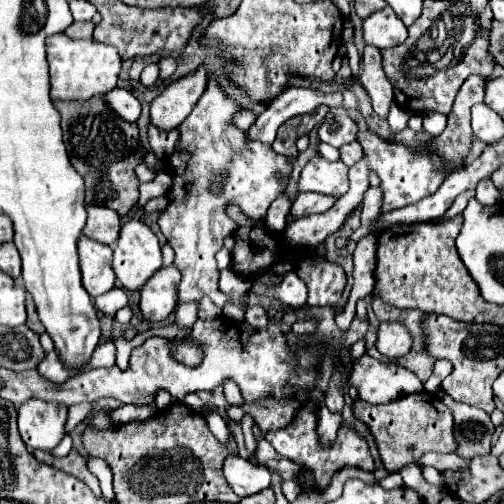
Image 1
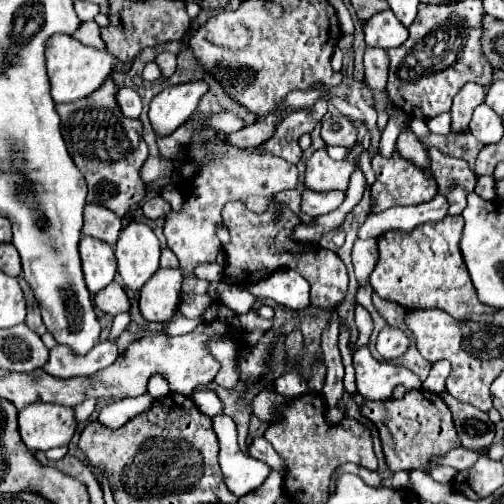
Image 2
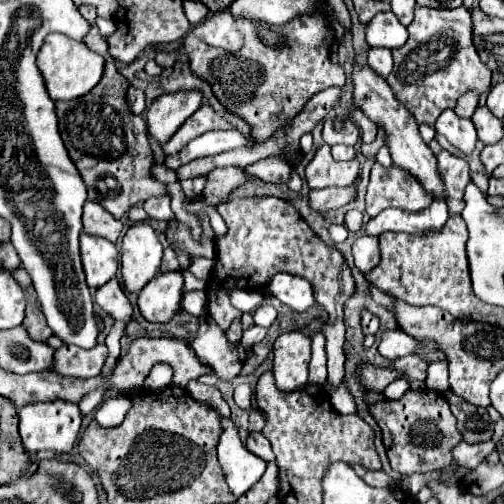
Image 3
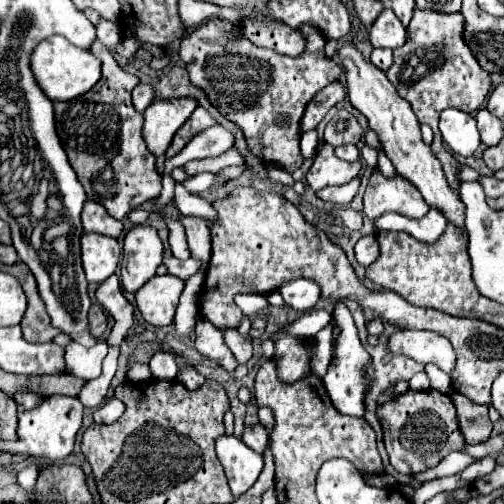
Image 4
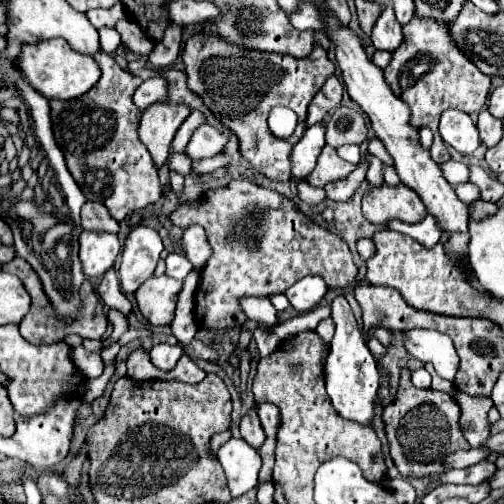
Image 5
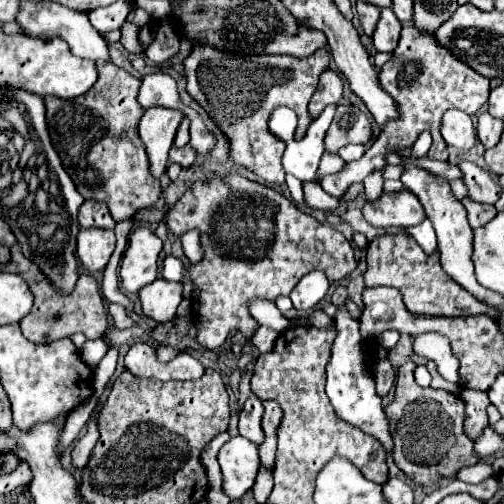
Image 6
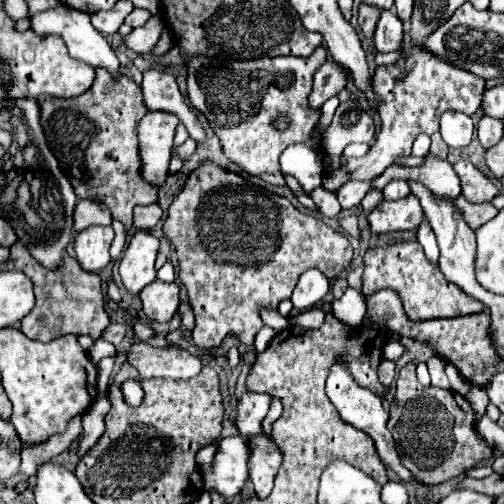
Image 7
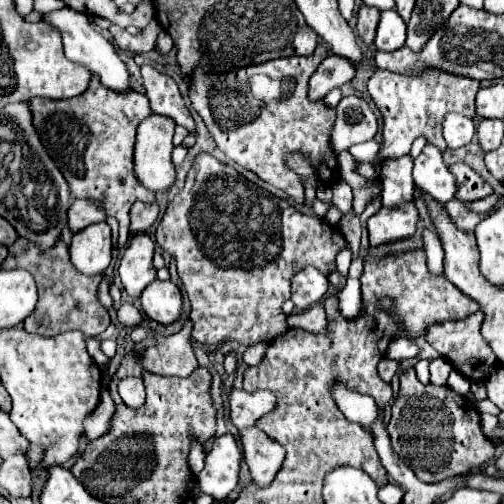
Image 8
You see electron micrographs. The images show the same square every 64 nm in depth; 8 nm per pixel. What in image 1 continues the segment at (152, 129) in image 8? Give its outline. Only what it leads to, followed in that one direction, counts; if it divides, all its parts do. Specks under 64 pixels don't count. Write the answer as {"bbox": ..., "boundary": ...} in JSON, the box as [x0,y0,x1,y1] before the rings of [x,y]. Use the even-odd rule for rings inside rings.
{"bbox":[150,68,204,132],"boundary":[[[198,68],[196,72],[170,82],[150,104],[150,122],[170,132],[178,128],[186,116],[196,106],[196,100],[204,94],[204,68]]]}

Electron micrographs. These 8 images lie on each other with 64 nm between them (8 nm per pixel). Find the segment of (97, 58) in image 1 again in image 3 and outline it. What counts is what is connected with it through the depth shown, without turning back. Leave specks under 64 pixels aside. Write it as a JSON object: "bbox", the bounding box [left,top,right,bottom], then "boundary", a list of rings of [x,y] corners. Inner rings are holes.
{"bbox":[36,34,104,100],"boundary":[[[50,34],[46,36],[38,56],[36,56],[36,64],[40,68],[40,74],[44,78],[46,90],[50,94],[50,98],[56,100],[74,100],[80,98],[84,94],[88,94],[102,78],[104,72],[104,58],[98,56],[96,52],[92,52],[88,46],[70,40],[64,34]]]}

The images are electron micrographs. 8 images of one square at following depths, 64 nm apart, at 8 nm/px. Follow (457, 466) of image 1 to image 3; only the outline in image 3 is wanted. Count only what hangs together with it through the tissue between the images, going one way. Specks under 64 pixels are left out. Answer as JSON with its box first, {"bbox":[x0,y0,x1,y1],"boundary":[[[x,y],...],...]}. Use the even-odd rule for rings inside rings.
{"bbox":[454,440,496,468],"boundary":[[[488,440],[488,442],[478,442],[478,444],[466,444],[466,442],[460,442],[456,448],[454,448],[454,460],[460,464],[460,466],[468,466],[468,468],[476,468],[480,462],[486,460],[488,454],[492,454],[496,450],[496,442],[494,440]]]}

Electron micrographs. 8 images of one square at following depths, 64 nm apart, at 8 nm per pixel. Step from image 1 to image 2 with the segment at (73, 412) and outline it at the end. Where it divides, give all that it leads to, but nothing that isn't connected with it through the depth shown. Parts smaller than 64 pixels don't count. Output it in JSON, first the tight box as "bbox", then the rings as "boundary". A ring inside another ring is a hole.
{"bbox":[74,398,98,422],"boundary":[[[88,398],[88,400],[80,402],[80,404],[74,408],[74,412],[76,412],[76,420],[80,420],[80,422],[86,422],[86,420],[90,418],[90,414],[94,412],[96,404],[98,404],[98,400],[96,400],[96,398]]]}

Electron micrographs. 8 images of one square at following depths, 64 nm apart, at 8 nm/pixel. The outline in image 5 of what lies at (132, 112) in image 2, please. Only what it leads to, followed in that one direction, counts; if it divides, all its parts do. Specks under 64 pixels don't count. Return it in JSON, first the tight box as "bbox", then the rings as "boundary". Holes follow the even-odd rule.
{"bbox":[134,76,170,110],"boundary":[[[154,76],[154,78],[148,78],[144,80],[138,90],[134,92],[134,104],[140,108],[140,110],[146,110],[148,106],[156,104],[156,102],[170,102],[168,98],[168,80],[162,78],[162,76]]]}

